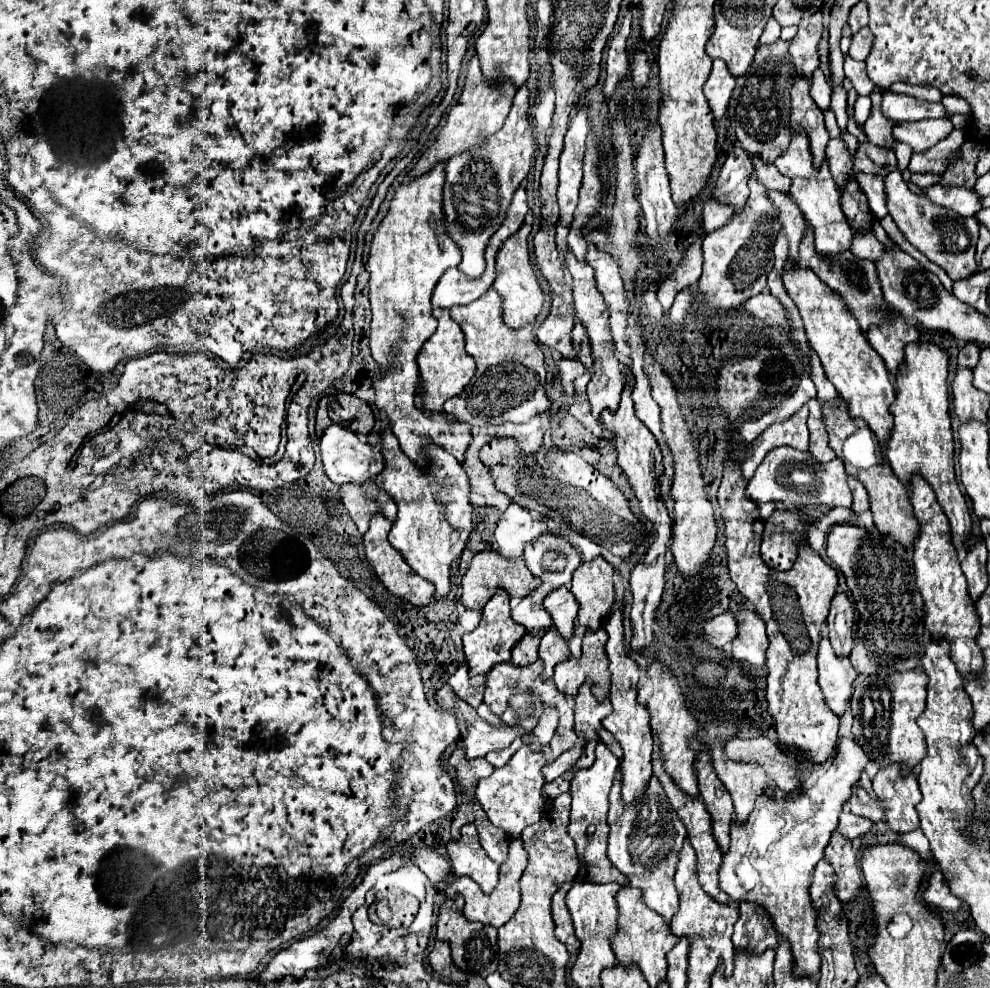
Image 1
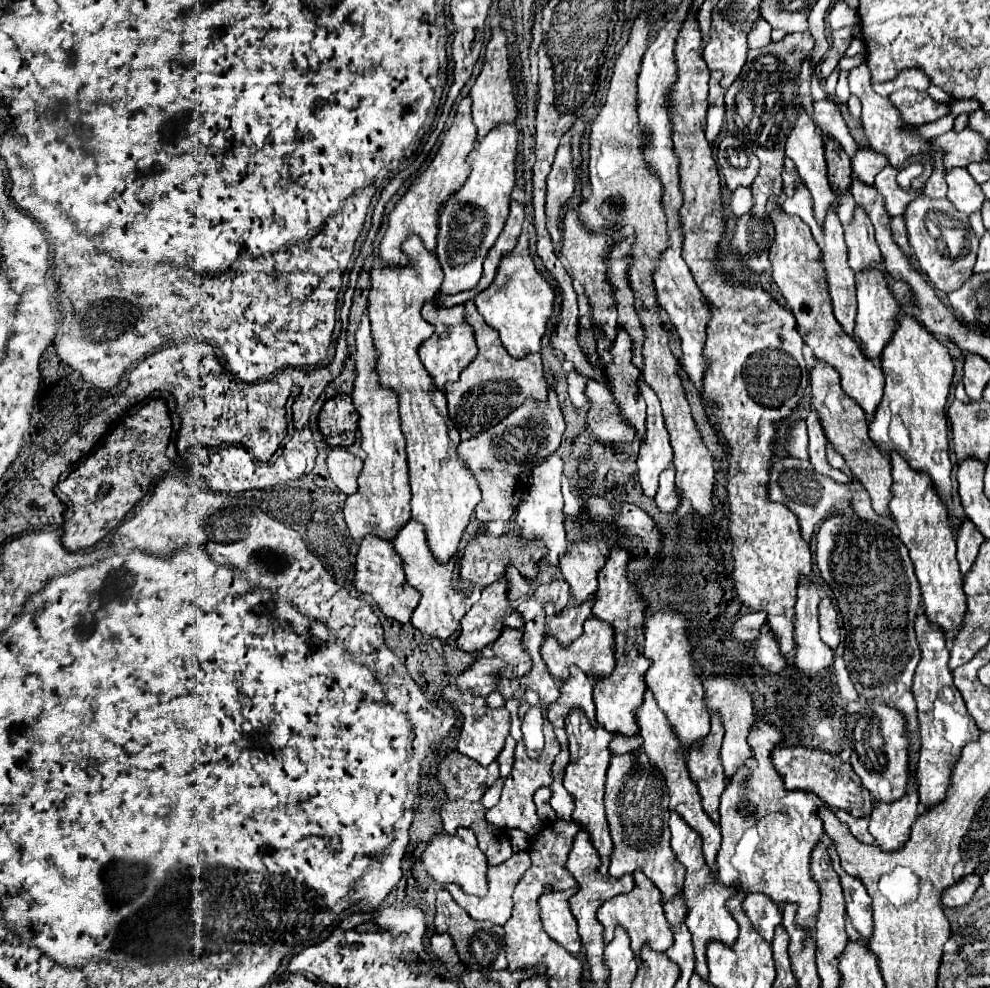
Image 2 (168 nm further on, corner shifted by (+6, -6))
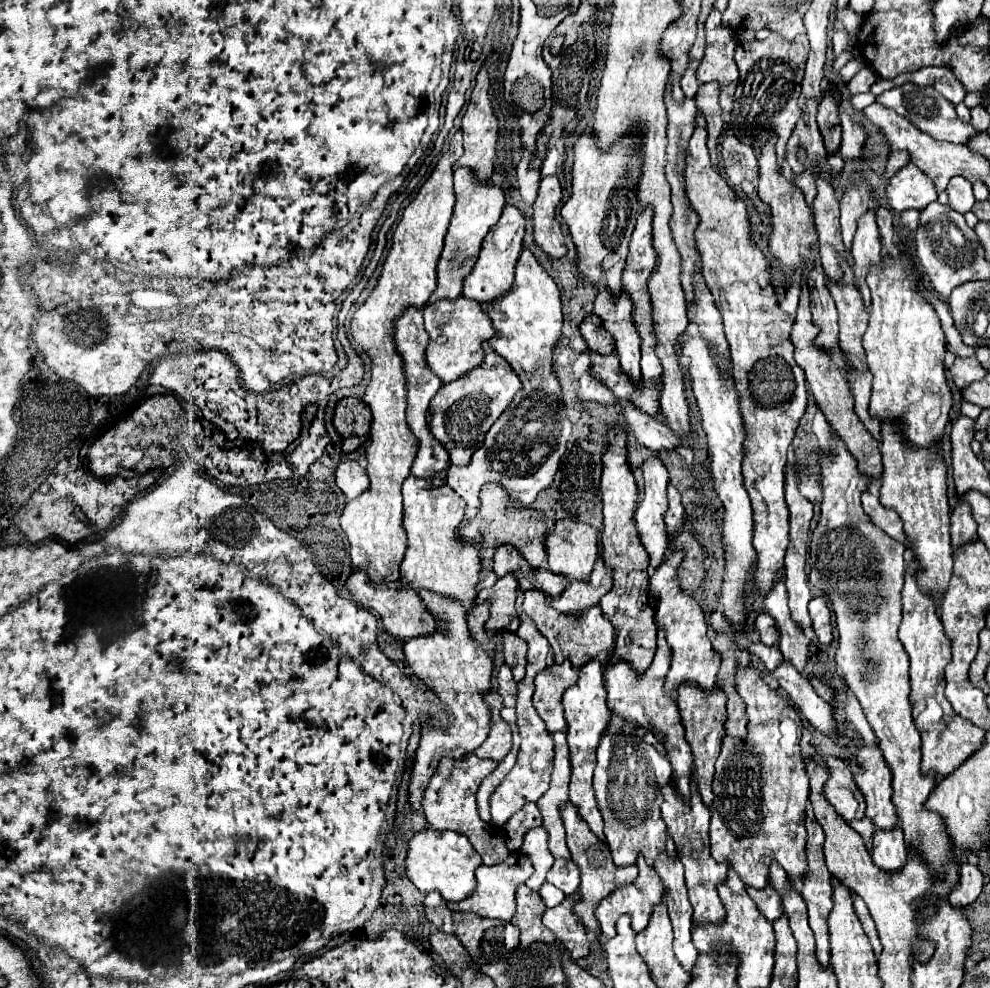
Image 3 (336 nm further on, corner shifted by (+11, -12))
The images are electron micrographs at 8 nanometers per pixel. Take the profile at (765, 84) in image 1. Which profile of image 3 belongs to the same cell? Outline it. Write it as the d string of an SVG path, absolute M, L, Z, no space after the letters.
M775 32L769 34L769 38L742 42L737 39L735 50L735 62L739 66L739 84L735 90L733 100L733 112L731 124L727 126L727 132L735 138L741 138L741 142L747 142L755 152L761 152L761 146L775 138L775 152L779 166L785 160L785 146L791 136L791 130L795 122L801 116L801 110L797 106L797 100L801 96L801 80L803 80L803 68L805 60L809 56L809 42L807 36L801 36L793 42L787 42L785 38L777 36Z

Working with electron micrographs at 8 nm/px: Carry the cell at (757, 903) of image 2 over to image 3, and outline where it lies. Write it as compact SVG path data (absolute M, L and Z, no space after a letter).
M747 888L747 894L755 902L757 910L767 918L767 922L775 922L783 914L781 912L781 898L777 896L777 892L773 892L773 888L763 888L763 890Z

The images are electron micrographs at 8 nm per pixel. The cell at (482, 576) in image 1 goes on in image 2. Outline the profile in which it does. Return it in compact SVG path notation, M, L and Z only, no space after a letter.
M476 534L474 540L470 540L470 544L464 548L462 554L462 562L460 562L460 576L466 582L472 582L476 586L488 586L496 580L500 580L506 572L506 568L512 564L516 566L524 578L536 578L538 574L538 562L546 556L546 546L538 546L538 542L534 542L534 546L522 546L522 542L518 542L518 534L502 534L502 536L492 536L492 534Z

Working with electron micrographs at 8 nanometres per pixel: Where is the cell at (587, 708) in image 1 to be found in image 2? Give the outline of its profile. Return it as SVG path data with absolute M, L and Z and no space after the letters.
M578 666L570 668L570 678L562 682L560 688L560 698L548 706L548 720L564 728L564 720L572 708L582 708L586 716L594 722L596 716L596 706L592 700L592 690L594 690L594 680L588 674L582 674Z

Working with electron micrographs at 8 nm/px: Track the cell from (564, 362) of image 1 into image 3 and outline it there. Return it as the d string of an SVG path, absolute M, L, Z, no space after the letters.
M585 372L581 378L579 378L579 388L577 388L577 396L579 400L585 400L585 402L615 402L615 396L605 390L603 386L597 384L597 380L591 378L589 372Z

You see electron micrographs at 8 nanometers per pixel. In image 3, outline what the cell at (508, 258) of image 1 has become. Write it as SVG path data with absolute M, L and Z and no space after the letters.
M525 248L517 262L511 292L493 302L485 302L483 310L491 316L495 328L495 336L489 340L489 346L513 366L521 378L523 390L521 396L513 398L505 416L501 416L501 420L497 420L485 434L485 440L473 452L471 462L467 466L449 466L447 484L467 502L471 512L481 506L479 494L489 482L505 488L509 496L507 510L529 508L537 494L553 482L559 460L565 452L565 442L571 434L571 422L563 412L561 386L551 370L551 350L561 336L563 324L559 290L533 252Z

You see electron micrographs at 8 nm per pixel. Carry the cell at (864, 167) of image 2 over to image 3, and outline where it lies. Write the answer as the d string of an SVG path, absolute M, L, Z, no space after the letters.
M889 152L887 162L885 162L885 172L883 172L883 180L887 180L889 176L893 176L893 172L901 166L907 164L907 156L905 152Z

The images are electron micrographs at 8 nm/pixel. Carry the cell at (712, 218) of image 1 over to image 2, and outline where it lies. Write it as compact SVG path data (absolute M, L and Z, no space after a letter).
M750 188L734 190L732 202L730 202L730 210L732 210L732 214L736 214L736 216L748 214L748 212L752 210L752 192L750 192Z

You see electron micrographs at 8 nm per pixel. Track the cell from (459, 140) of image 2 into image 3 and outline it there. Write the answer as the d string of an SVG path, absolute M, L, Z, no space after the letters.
M461 130L453 134L449 150L443 152L435 170L421 186L393 232L389 254L381 266L381 276L369 298L351 318L351 336L371 358L371 380L363 392L363 402L371 408L371 430L367 440L367 478L371 482L359 498L345 504L341 528L351 544L353 568L365 568L373 582L393 582L399 578L399 564L407 552L407 536L403 528L401 484L409 476L417 440L413 440L405 422L405 378L401 376L401 358L393 348L393 320L407 306L425 306L437 288L437 260L443 248L451 212L455 206L453 164L463 156Z

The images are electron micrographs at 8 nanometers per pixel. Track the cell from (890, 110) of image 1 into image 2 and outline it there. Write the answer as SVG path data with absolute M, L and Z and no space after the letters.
M902 88L890 94L890 102L900 110L904 122L908 122L910 126L930 124L950 114L950 104L936 102L926 90L920 92L912 88Z

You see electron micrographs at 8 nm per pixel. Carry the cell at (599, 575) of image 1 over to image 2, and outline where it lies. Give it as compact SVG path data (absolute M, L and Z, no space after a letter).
M574 542L566 554L562 554L558 568L564 580L572 588L576 602L584 602L594 596L598 588L598 572L602 570L606 556L596 544Z

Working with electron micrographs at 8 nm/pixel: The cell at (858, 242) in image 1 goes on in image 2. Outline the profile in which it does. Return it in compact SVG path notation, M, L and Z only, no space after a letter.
M842 194L842 196L838 198L838 216L840 216L840 222L842 222L844 226L850 224L852 214L854 214L854 208L856 208L856 204L854 204L854 198L852 198L850 194Z

